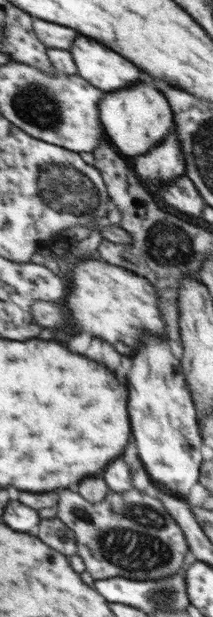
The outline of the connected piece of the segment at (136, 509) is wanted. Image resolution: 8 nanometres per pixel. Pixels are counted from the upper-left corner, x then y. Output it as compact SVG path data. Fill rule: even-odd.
M59 489L57 517L71 527L77 553L85 561L93 579L126 577L137 581L166 578L179 571L189 553L183 530L155 495L145 495L137 489L125 493L109 493L99 503L85 501L79 493ZM79 511L85 511L87 519L79 519Z

